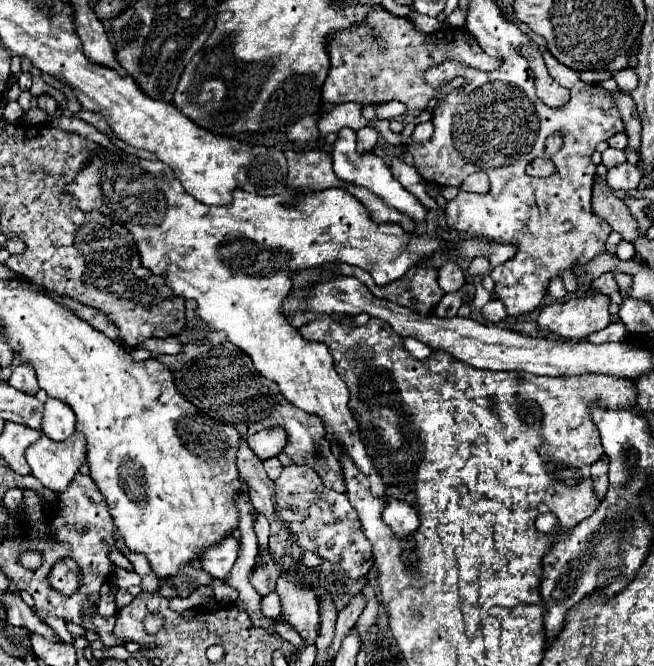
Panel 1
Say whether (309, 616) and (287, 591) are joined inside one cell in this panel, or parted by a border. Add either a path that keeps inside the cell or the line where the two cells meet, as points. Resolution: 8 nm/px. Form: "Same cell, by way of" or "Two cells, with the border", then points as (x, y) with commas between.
Same cell, by way of (295, 607)

